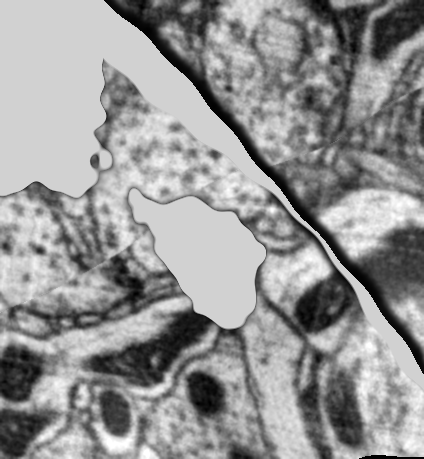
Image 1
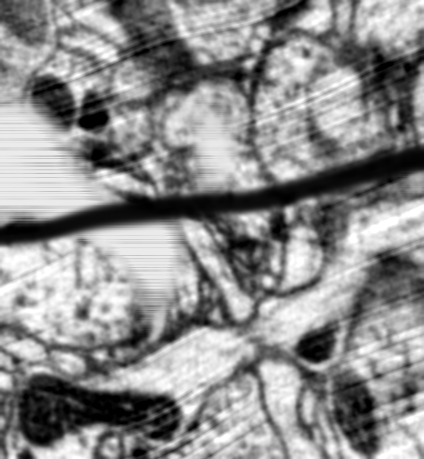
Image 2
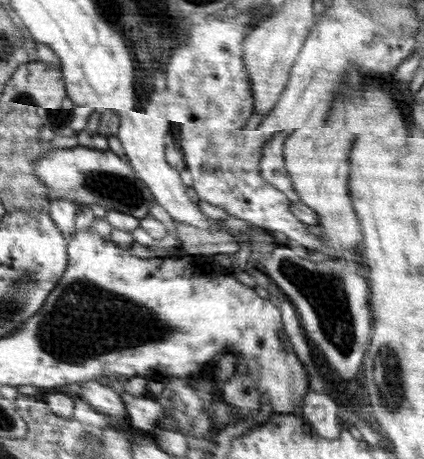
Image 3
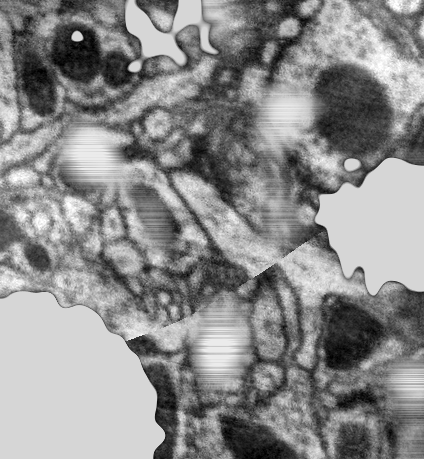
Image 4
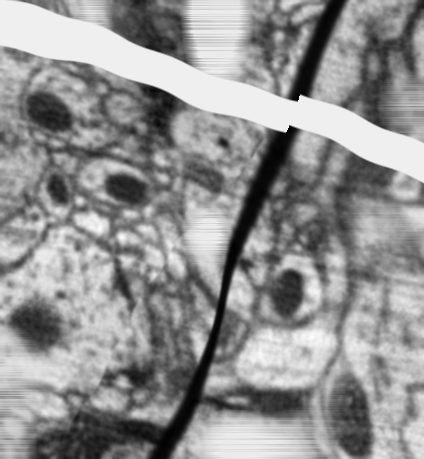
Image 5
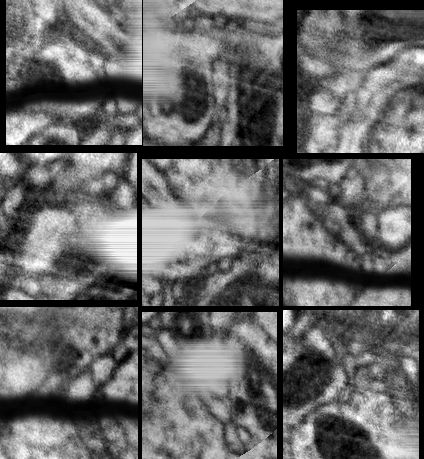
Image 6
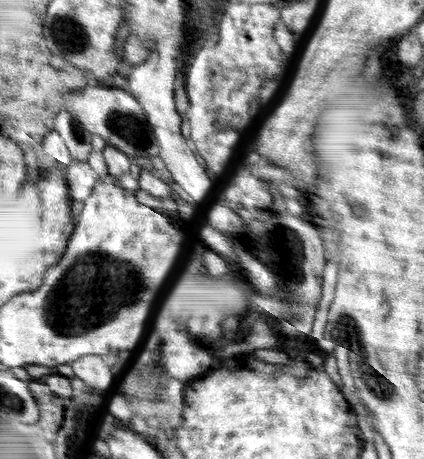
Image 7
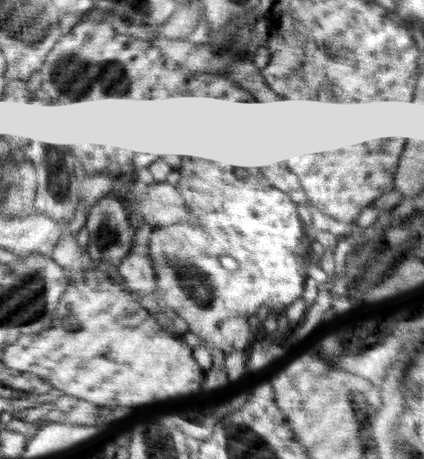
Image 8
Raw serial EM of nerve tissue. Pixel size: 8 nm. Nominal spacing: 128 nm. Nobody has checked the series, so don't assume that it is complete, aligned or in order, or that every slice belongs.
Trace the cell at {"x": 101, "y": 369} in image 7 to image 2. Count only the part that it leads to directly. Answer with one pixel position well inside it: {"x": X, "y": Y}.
{"x": 20, "y": 345}

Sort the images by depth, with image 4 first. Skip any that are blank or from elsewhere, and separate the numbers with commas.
4, 6, 8, 1, 2, 5, 7, 3

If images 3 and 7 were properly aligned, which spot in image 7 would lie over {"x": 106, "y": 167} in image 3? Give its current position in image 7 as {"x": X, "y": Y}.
{"x": 109, "y": 104}

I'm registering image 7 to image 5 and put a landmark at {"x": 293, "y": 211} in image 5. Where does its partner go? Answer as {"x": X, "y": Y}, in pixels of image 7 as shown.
{"x": 286, "y": 161}

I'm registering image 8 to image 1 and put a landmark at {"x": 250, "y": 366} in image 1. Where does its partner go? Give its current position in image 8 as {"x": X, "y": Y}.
{"x": 288, "y": 418}

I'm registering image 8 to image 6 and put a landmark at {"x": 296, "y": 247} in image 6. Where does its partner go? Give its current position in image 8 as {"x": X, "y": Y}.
{"x": 346, "y": 12}

